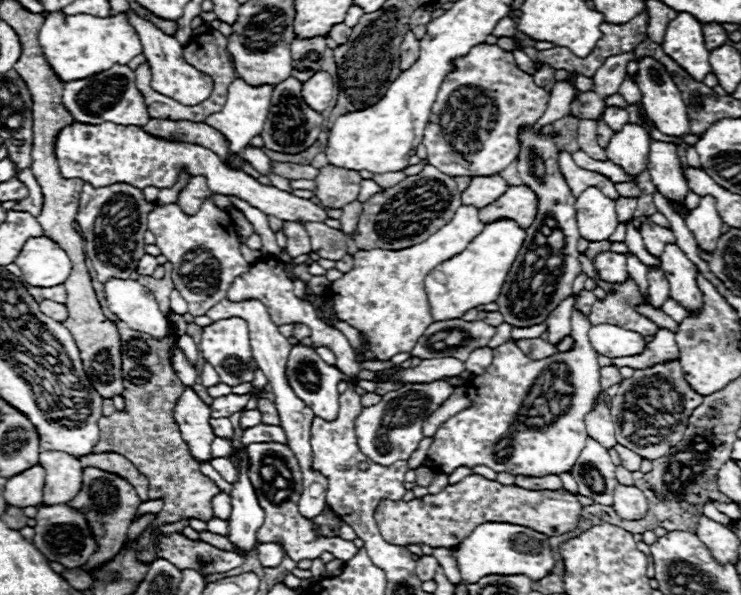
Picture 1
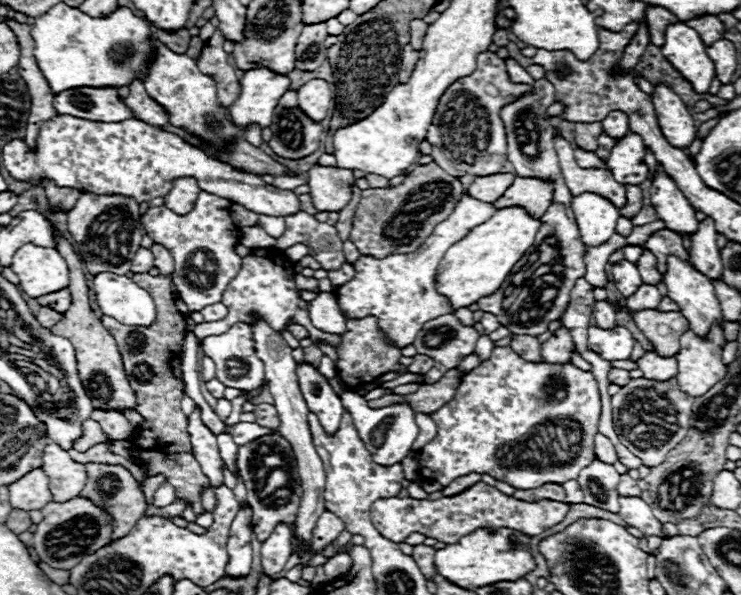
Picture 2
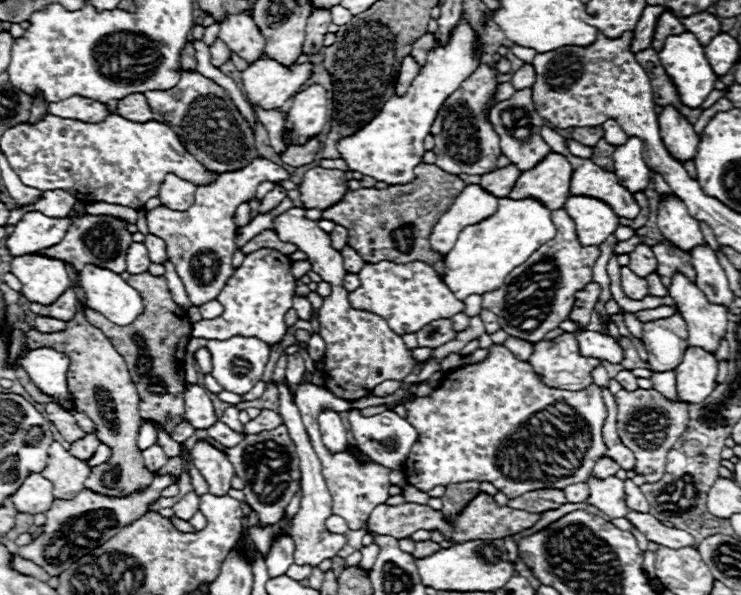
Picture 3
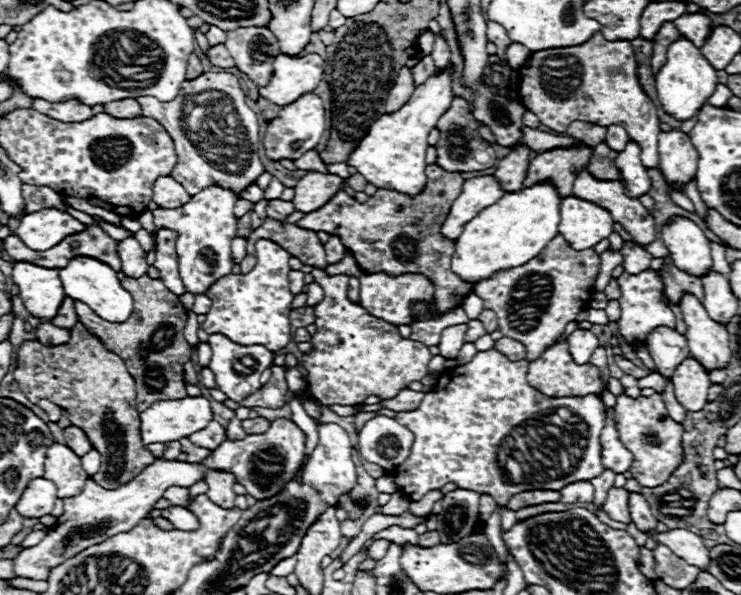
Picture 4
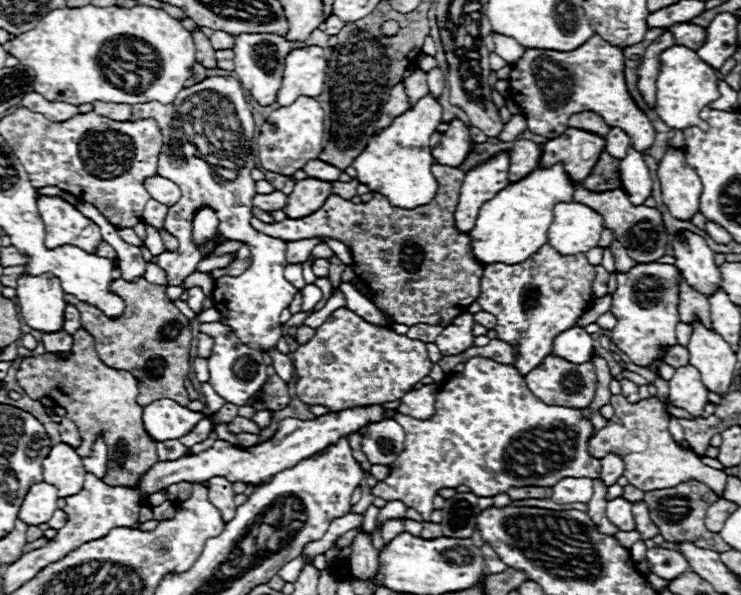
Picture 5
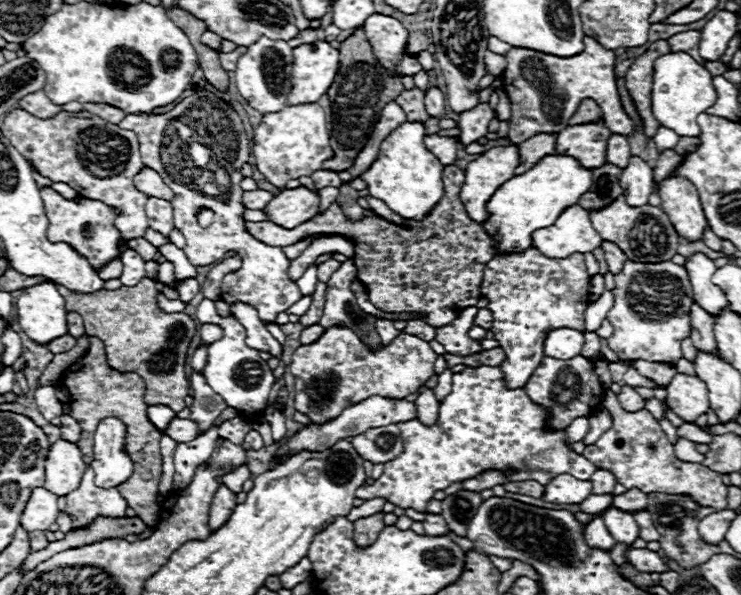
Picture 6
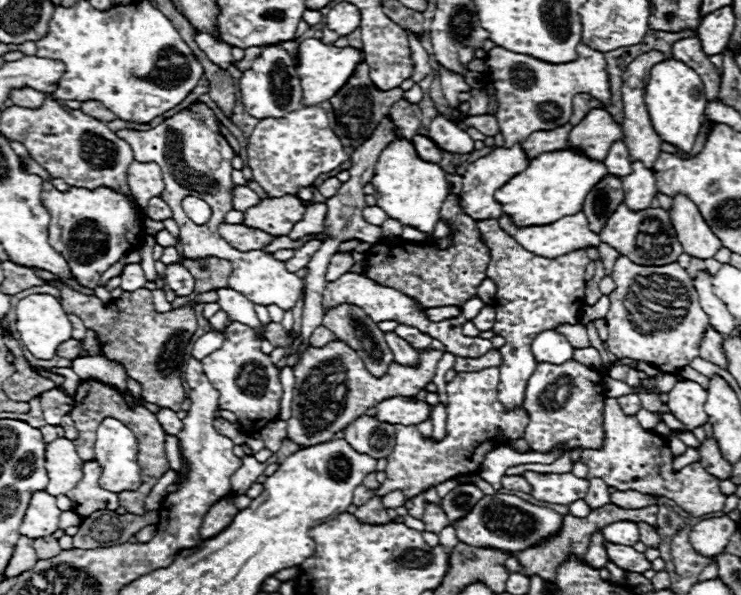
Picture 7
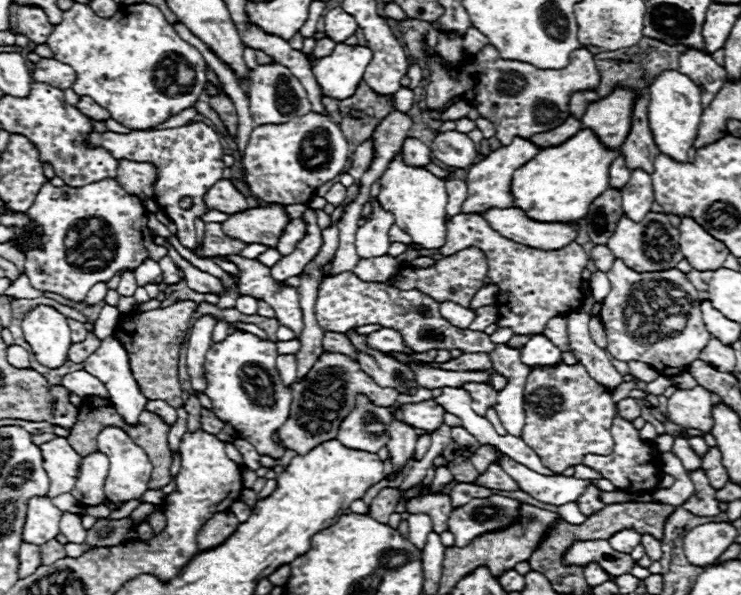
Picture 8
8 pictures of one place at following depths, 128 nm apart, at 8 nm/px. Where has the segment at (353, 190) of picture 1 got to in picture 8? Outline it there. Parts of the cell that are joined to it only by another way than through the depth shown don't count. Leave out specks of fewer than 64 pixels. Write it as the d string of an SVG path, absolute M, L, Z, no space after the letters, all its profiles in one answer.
M270 204L270 206L258 206L244 212L238 212L230 216L226 222L222 222L222 228L228 236L238 238L248 244L266 244L270 248L276 248L278 238L282 236L284 228L288 226L290 218L286 214L284 204Z

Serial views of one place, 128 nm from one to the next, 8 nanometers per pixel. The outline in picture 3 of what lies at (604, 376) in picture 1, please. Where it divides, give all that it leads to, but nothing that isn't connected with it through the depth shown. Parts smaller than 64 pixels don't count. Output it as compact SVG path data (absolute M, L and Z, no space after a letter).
M622 370L622 372L618 372L616 374L616 380L622 384L622 388L626 388L626 390L634 390L634 388L638 388L638 384L636 384L636 376L630 372L630 370Z

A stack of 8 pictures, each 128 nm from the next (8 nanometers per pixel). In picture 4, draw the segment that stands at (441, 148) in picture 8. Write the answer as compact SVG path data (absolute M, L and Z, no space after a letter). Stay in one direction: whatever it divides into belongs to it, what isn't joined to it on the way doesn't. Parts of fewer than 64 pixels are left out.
M436 34L434 38L434 48L432 48L432 58L434 58L434 64L436 64L436 70L444 68L446 62L450 60L450 48L448 48L448 42L442 34Z

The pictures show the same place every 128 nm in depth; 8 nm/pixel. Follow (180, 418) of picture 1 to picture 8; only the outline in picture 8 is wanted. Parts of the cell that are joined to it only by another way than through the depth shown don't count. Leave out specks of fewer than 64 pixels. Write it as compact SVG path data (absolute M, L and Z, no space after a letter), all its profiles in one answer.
M230 510L222 514L214 514L214 518L210 518L198 532L198 548L208 550L222 544L236 530L236 526L238 526L238 520Z

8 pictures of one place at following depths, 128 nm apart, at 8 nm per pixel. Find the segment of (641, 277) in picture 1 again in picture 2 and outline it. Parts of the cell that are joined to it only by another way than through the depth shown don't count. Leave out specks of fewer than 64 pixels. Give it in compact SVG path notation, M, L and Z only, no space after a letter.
M644 284L642 288L638 288L638 292L634 292L634 296L626 298L626 306L630 310L644 310L644 308L656 308L658 302L662 300L658 288Z

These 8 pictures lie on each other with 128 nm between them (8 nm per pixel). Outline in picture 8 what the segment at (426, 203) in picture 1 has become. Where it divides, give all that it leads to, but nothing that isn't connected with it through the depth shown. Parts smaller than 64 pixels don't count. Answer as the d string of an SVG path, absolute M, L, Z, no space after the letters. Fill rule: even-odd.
M210 222L210 224L206 224L204 248L196 250L196 254L198 256L228 256L228 254L238 254L246 246L248 244L226 236L218 222ZM466 248L450 258L438 260L430 268L414 268L410 264L400 266L400 270L386 284L398 286L400 290L422 290L424 294L430 294L430 298L434 298L436 302L454 302L454 304L468 308L470 300L484 284L486 272L488 272L488 264L486 264L486 256L482 254L482 250Z

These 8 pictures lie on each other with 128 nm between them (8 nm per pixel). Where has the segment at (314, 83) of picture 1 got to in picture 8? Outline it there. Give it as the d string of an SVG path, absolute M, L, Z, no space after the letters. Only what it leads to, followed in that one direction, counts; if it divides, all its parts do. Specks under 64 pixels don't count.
M310 112L294 122L256 126L250 134L242 162L246 168L246 182L258 198L290 206L306 204L308 196L312 196L320 184L332 180L344 170L348 158L348 142L338 124L324 114Z

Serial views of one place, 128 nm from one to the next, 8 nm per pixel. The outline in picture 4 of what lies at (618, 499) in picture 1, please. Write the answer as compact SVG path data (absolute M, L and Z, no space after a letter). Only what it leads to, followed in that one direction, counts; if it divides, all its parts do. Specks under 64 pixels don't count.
M678 528L678 530L666 530L666 532L656 532L650 530L648 532L656 542L670 546L670 550L674 550L674 554L678 554L680 558L684 558L686 562L706 570L710 558L708 558L708 548L702 544L702 538L692 534L690 530Z

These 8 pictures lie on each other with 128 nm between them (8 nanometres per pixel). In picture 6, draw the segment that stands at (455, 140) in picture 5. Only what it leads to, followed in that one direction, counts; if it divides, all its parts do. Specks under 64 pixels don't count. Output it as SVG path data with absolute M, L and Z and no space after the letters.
M430 134L430 136L426 136L426 148L446 166L446 164L450 164L450 162L456 160L458 140L456 138L450 138L450 136Z

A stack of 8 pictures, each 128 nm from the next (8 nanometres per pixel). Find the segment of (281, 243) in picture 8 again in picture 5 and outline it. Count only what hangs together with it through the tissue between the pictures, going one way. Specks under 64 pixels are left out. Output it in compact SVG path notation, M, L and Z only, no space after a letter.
M352 178L352 182L334 182L334 190L332 190L332 194L338 192L338 196L350 200L352 196L358 194L358 186L360 186L360 182L358 182L356 178Z

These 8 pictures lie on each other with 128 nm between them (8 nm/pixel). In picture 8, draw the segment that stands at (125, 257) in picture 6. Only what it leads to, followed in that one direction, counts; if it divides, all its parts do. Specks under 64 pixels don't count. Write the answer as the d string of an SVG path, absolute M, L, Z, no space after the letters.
M124 272L120 284L118 284L117 292L120 296L132 296L134 290L138 288L138 282L134 278L134 272Z

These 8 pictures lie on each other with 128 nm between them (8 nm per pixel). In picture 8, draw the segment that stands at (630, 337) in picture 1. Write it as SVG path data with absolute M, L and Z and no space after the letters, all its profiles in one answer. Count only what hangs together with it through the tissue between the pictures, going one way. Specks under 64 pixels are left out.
M536 334L522 348L522 362L528 366L554 366L562 362L562 350L556 348L544 334Z

